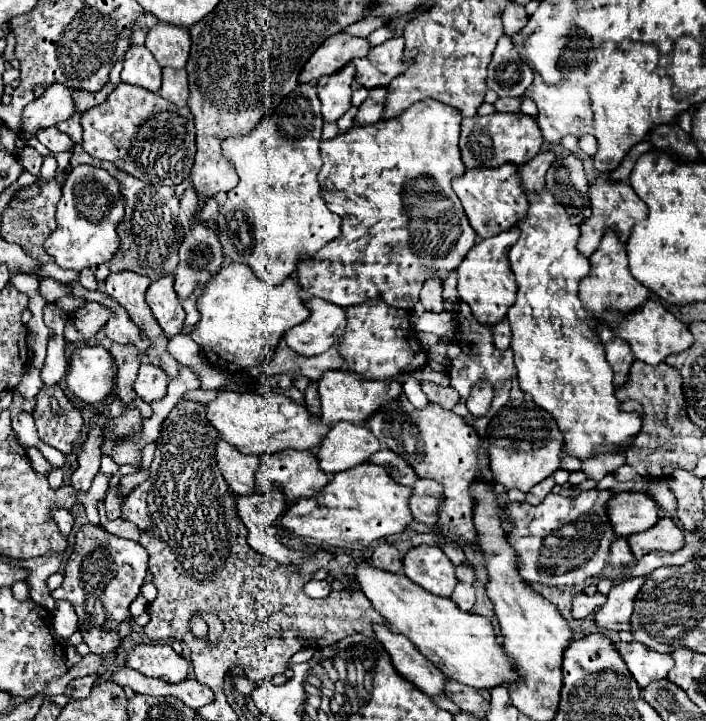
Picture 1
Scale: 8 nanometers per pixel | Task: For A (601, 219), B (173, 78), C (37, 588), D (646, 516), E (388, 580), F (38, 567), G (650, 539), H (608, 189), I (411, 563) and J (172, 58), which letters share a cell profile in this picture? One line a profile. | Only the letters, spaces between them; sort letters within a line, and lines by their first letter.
A H
B
C F
D
E
G
I
J

